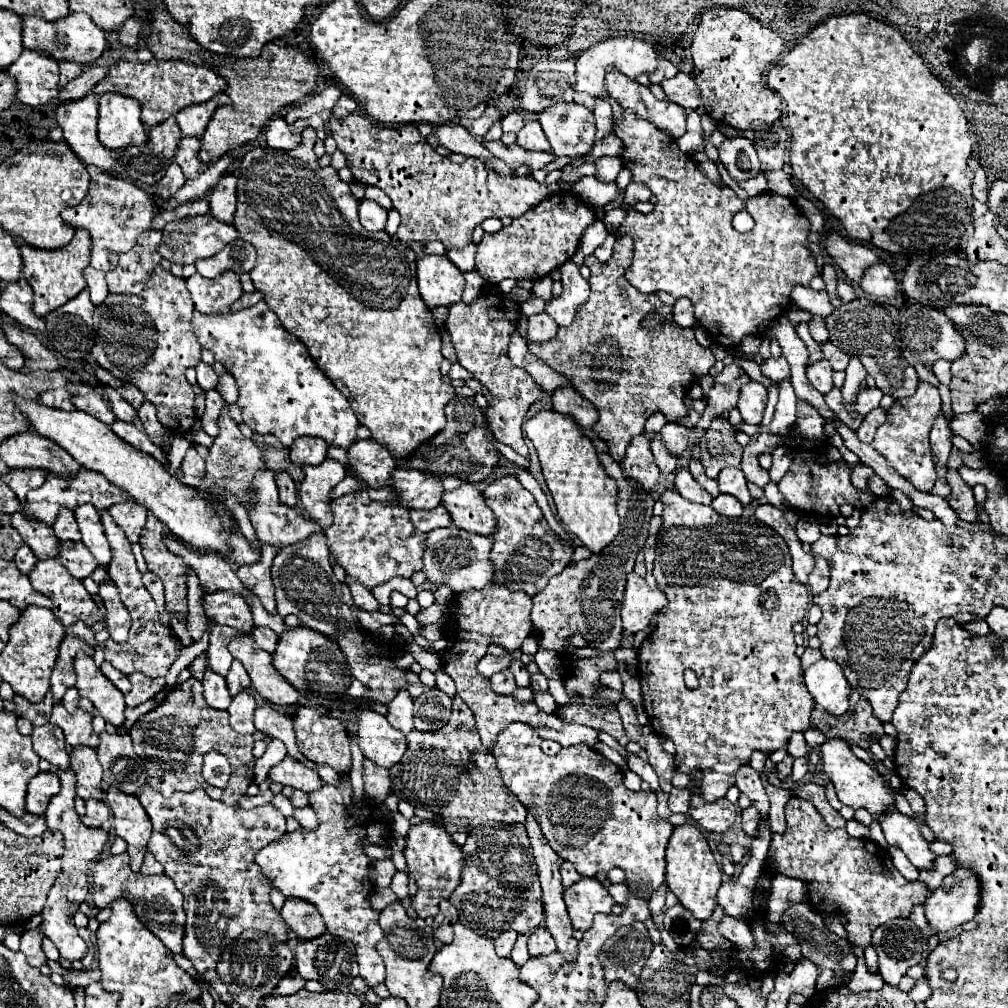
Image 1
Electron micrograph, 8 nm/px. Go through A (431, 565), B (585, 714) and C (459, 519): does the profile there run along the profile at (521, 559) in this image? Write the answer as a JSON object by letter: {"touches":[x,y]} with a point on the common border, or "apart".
{"A":{"touches":[491,560]},"B":{"touches":[549,580]},"C":{"touches":[492,511]}}

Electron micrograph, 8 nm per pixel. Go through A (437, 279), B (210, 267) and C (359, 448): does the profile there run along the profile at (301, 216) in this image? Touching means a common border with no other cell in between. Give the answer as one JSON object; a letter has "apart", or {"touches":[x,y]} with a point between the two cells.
{"A":{"touches":[418,287]},"B":{"touches":[255,251]},"C":{"touches":[385,447]}}

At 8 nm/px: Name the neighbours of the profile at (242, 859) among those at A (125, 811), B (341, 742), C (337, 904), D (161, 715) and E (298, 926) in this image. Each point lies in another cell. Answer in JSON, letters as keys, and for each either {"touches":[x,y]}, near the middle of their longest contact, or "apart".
{"A":{"touches":[149,819]},"B":"apart","C":{"touches":[259,866]},"D":{"touches":[191,791]},"E":{"touches":[283,922]}}

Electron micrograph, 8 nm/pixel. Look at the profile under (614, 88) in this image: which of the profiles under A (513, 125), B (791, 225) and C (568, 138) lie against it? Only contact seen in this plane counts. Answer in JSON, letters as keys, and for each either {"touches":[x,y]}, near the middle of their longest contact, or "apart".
{"A":"apart","B":{"touches":[650,122]},"C":"apart"}

